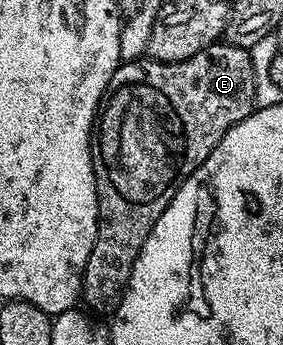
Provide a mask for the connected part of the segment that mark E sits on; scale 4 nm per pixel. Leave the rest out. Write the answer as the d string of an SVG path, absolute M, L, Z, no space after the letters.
M224 41L212 43L207 49L195 53L195 57L187 57L183 61L161 63L158 59L142 57L129 62L122 62L121 66L115 69L115 73L105 90L105 96L101 98L99 122L95 127L93 172L95 173L95 189L97 190L97 236L95 237L95 245L91 249L91 257L87 257L85 272L81 274L81 299L90 312L101 317L109 317L117 310L125 295L125 287L129 284L129 278L133 272L135 261L141 252L143 241L147 241L151 229L155 229L155 221L159 221L163 209L167 209L167 205L171 205L171 201L177 190L183 185L183 181L187 181L187 177L191 177L191 173L195 173L195 169L199 169L199 165L203 165L203 161L207 161L207 157L215 149L215 145L219 145L221 138L235 124L246 119L255 110L256 76L257 71L253 68L252 54L246 48L236 47Z

